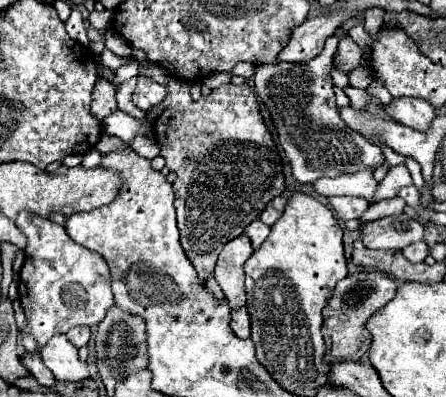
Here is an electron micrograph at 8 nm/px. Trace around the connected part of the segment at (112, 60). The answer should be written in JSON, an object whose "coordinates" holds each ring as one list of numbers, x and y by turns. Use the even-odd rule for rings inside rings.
{"coordinates":[[103,50,103,54,101,54,101,64,103,66,107,66,107,68,111,68,111,70,117,70,119,66,123,66,132,60,132,57,121,57,117,56,117,54,113,54,113,52,109,52,109,50]]}

